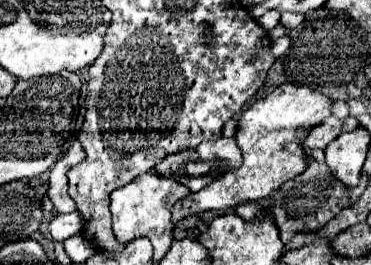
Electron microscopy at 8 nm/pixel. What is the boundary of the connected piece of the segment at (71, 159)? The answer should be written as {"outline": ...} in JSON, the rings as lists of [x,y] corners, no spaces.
{"outline":[[[72,145],[68,149],[68,153],[52,167],[50,171],[50,201],[54,203],[56,211],[60,213],[72,213],[76,211],[76,203],[72,201],[72,197],[68,195],[68,179],[66,173],[84,159],[84,151],[80,145]]]}

